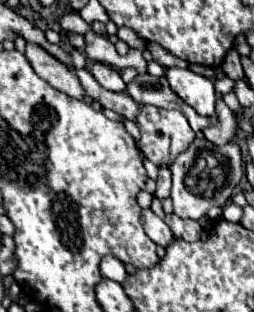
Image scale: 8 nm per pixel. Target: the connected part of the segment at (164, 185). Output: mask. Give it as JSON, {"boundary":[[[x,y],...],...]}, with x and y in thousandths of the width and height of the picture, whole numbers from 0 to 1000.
{"boundary":[[[626,545],[610,628],[618,628],[626,641],[650,641],[650,635],[665,635],[665,622],[673,622],[673,551],[665,551],[665,545]]]}

